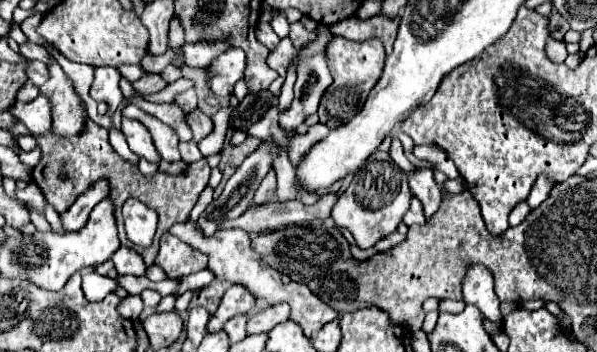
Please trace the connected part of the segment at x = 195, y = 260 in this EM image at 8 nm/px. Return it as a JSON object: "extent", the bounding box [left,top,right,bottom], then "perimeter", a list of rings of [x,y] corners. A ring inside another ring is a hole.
{"extent":[155,233,207,279],"perimeter":[[[165,233],[161,237],[161,249],[155,263],[169,275],[169,279],[177,279],[207,267],[207,255],[191,249],[181,239]]]}

